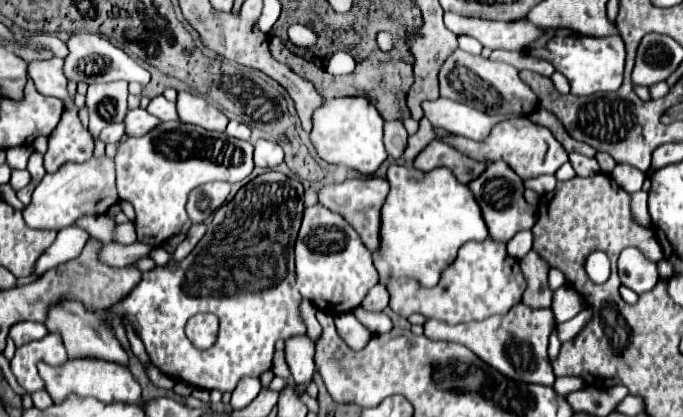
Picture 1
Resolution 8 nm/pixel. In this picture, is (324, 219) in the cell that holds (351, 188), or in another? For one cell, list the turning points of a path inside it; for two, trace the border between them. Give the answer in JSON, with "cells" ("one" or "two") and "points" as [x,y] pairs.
{"cells":"two","points":[[320,203],[325,208],[337,212],[337,214],[341,214],[343,218],[346,218],[372,253]]}

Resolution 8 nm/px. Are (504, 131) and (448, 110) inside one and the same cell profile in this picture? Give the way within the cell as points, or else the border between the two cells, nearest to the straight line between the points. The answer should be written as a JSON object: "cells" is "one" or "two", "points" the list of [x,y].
{"cells":"two","points":[[452,135],[462,136],[466,139],[471,139],[474,141],[481,141],[489,137],[489,134],[491,133],[491,130],[495,127],[495,124]]}

